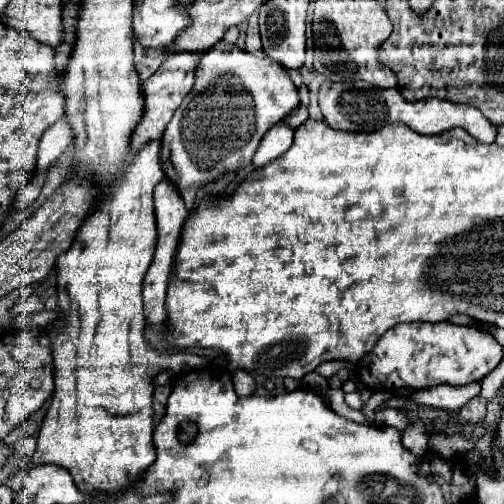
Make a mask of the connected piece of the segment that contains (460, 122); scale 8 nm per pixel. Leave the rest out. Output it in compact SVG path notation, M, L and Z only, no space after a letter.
M325 80L321 86L321 92L319 92L319 108L323 112L325 122L331 128L345 130L345 132L375 132L387 124L403 122L419 134L441 134L441 132L447 132L447 130L459 126L483 144L493 144L497 138L497 126L487 122L487 118L473 106L453 104L453 102L439 100L439 98L407 102L401 96L399 88L389 88L389 90L369 88L361 80L353 80L353 82Z

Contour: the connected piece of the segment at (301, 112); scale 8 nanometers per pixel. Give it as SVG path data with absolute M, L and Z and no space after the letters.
M299 106L295 112L291 112L287 118L285 118L285 122L291 126L291 128L297 128L299 124L303 124L307 120L307 108L305 106Z

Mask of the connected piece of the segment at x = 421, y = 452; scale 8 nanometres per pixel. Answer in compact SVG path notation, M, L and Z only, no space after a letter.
M409 414L409 418L413 420L413 426L409 426L403 436L401 436L401 444L403 448L407 448L409 452L413 452L417 458L423 458L427 452L427 436L425 436L425 426L423 422L415 416Z

